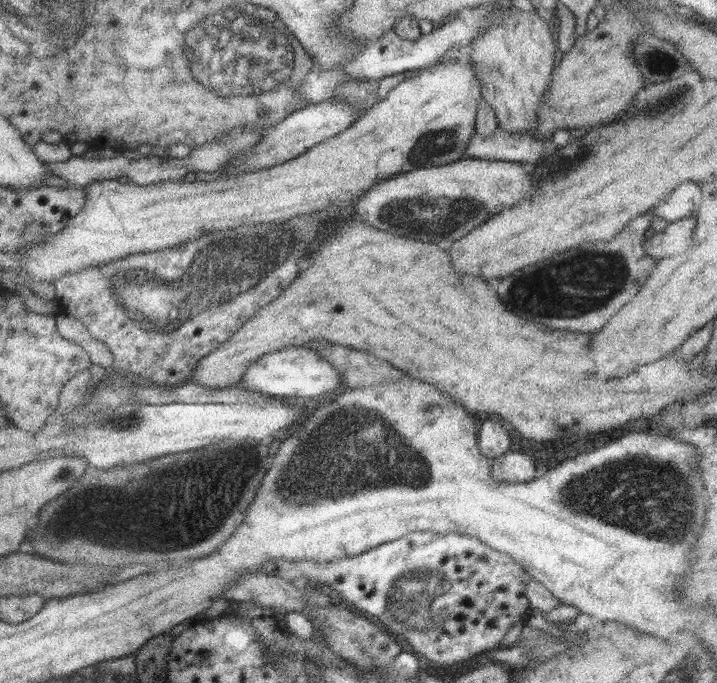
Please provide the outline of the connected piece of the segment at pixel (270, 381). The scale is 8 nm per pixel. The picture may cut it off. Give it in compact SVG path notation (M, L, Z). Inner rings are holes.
M303 346L281 348L259 356L245 368L241 379L245 390L283 397L294 402L299 402L299 398L329 396L344 386L339 379L339 371L335 371L331 363L321 359L317 351L311 351L309 347Z

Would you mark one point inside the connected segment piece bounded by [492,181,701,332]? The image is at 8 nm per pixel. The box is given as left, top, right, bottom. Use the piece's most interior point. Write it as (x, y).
(579, 289)

